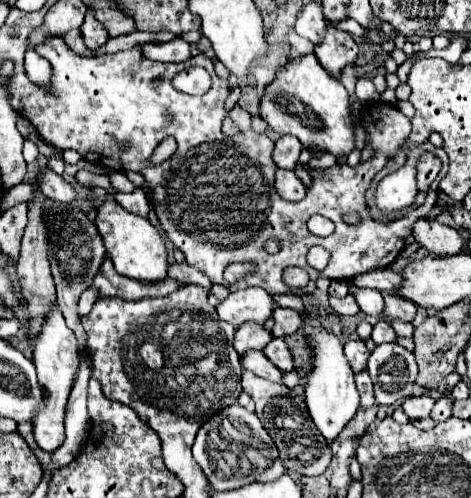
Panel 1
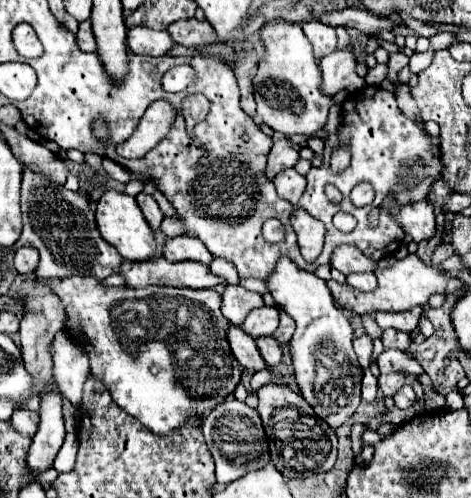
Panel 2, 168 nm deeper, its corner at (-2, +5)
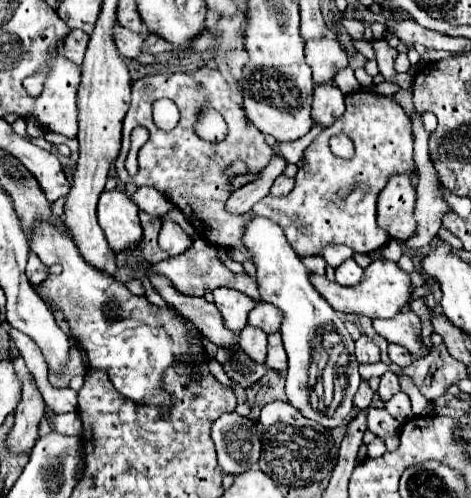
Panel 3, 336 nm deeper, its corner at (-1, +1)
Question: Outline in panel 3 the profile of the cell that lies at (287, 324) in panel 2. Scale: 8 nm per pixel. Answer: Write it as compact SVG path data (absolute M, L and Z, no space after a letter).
M272 333L268 335L268 359L266 365L270 369L276 369L278 373L286 373L286 351L282 345L282 337L280 333Z

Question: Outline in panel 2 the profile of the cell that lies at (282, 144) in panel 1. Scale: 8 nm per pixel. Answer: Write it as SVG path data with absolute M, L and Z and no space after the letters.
M279 139L269 153L269 161L267 161L267 167L265 167L265 177L275 179L275 175L279 171L293 167L297 163L297 159L299 159L299 153L291 147L291 143L287 139Z

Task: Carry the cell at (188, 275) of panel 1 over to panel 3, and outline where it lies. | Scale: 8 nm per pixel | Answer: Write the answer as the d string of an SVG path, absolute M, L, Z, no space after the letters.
M168 219L162 223L158 243L170 257L176 257L176 255L180 255L192 247L192 239L184 233L184 229L180 225L176 225L174 221L168 221Z

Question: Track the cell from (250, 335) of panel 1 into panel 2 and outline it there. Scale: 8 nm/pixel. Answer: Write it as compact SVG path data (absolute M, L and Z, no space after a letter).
M259 307L259 309L253 309L245 323L241 325L241 329L245 333L249 333L253 339L257 337L263 337L263 335L273 335L273 331L279 327L279 309L277 307Z

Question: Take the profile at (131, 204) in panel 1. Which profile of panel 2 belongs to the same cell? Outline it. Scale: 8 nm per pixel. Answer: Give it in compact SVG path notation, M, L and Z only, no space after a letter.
M141 193L141 195L137 195L135 199L137 199L137 203L139 203L141 211L143 211L143 217L145 217L147 223L149 223L149 227L151 227L153 231L157 231L159 225L161 225L161 221L163 221L163 213L161 213L157 201L155 201L151 195L147 195L147 193Z

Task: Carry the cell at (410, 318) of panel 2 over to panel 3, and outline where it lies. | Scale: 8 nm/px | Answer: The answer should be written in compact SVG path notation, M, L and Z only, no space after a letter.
M408 307L394 319L374 319L372 323L378 335L382 335L388 343L406 347L414 357L422 357L428 353L428 347L422 345L420 337L420 317Z

